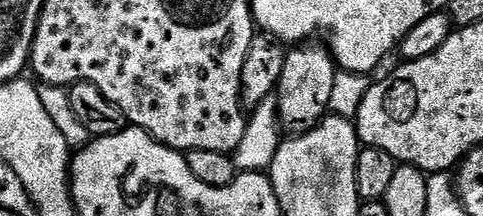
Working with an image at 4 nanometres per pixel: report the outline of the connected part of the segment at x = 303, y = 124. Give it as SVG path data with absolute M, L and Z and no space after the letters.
M298 44L287 49L284 60L284 73L280 76L280 84L276 91L278 99L279 123L291 135L305 134L307 130L317 126L327 117L329 108L336 98L336 83L339 71L336 69L334 55L325 45Z

